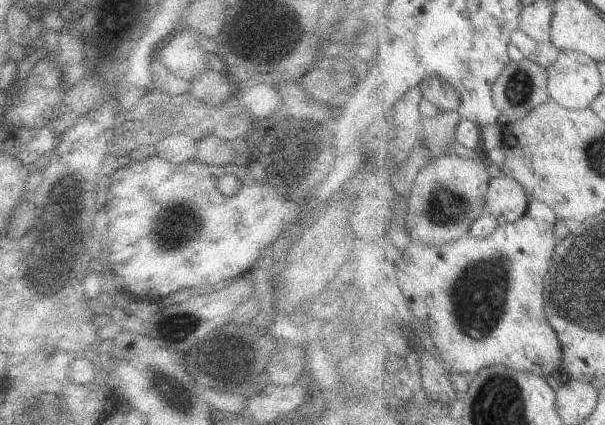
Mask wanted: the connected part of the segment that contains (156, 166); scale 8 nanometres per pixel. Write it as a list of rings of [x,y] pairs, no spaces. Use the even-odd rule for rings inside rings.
[[[148,158],[144,162],[130,162],[112,176],[108,194],[108,234],[110,234],[110,264],[107,271],[118,288],[122,288],[143,302],[159,302],[179,290],[189,288],[195,291],[215,288],[220,282],[234,282],[250,271],[262,258],[266,246],[274,244],[284,232],[302,218],[302,206],[288,202],[270,184],[260,184],[248,167],[234,163],[208,165],[197,159],[174,166],[162,158]],[[226,174],[236,175],[242,188],[236,196],[224,196],[218,190],[220,178]]]

